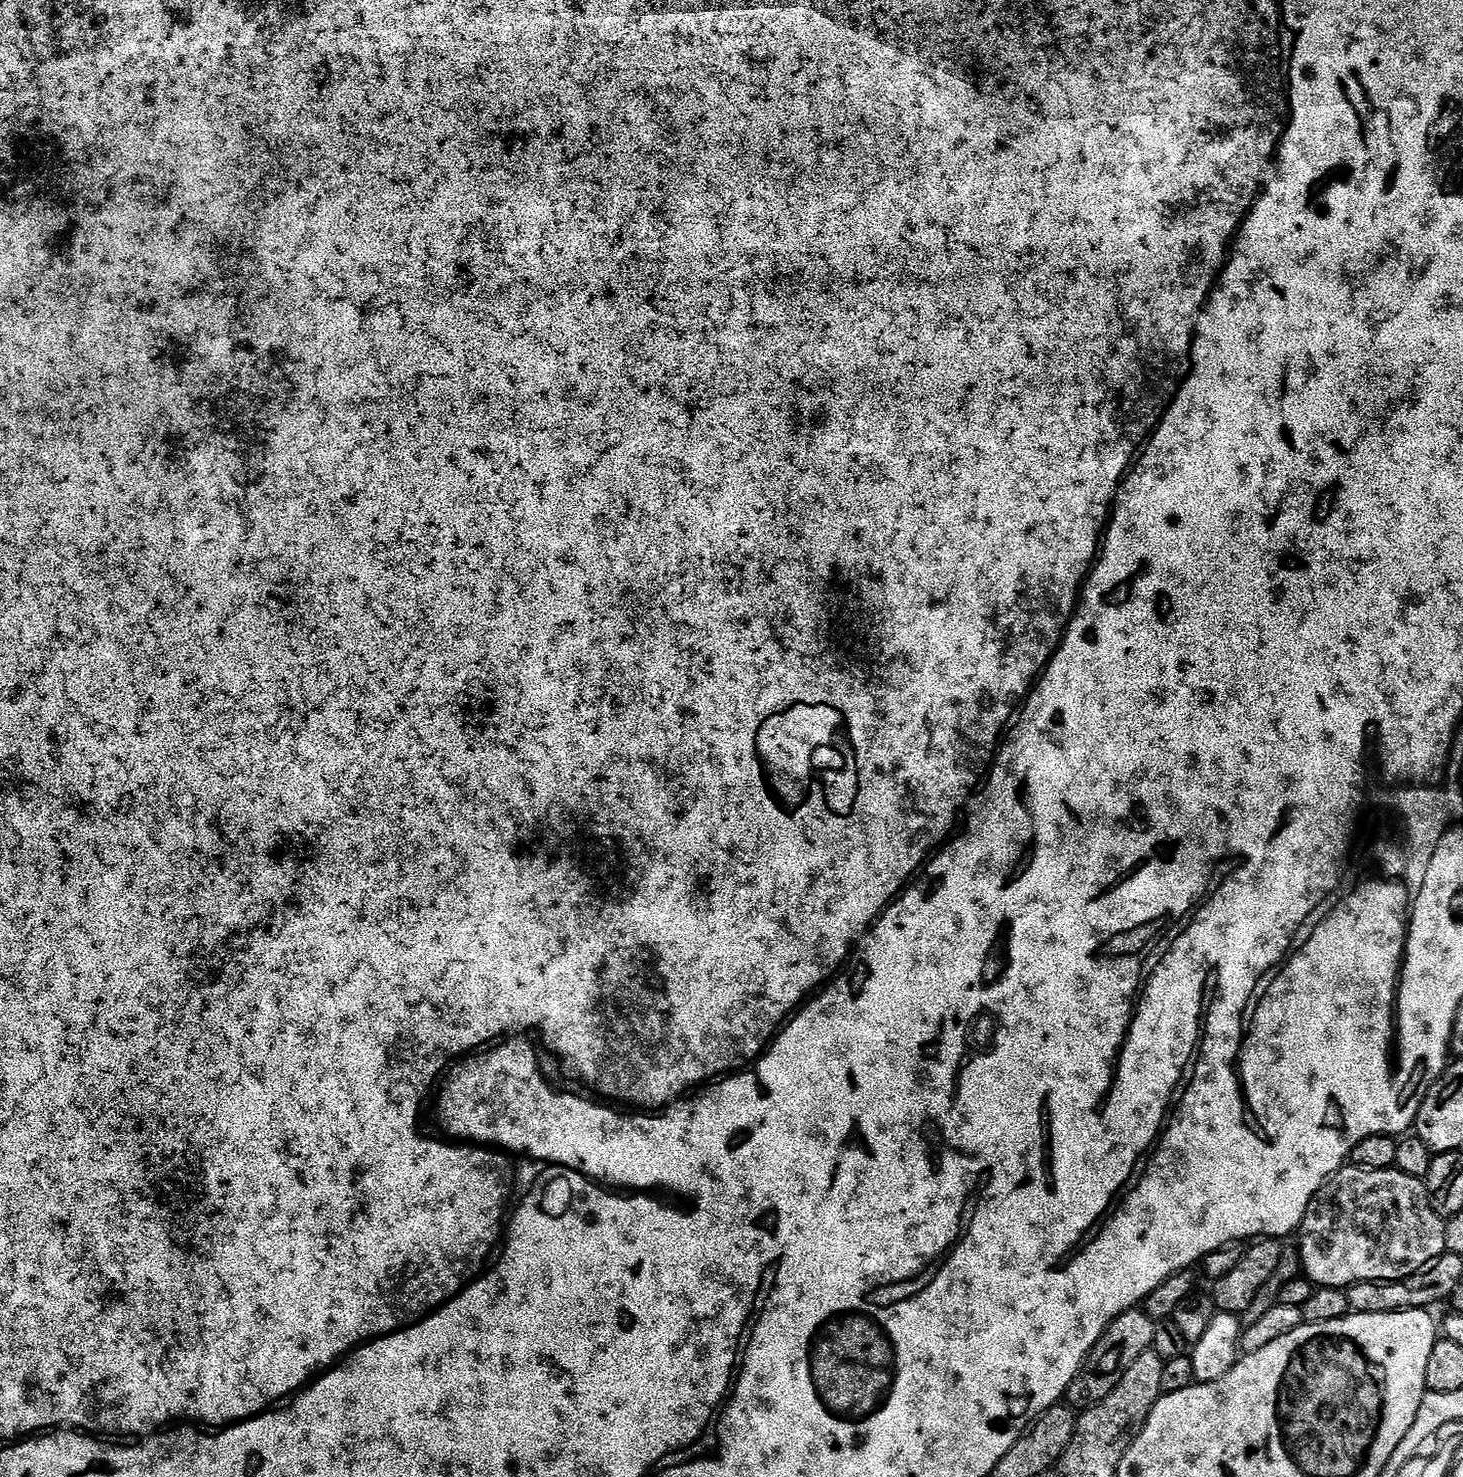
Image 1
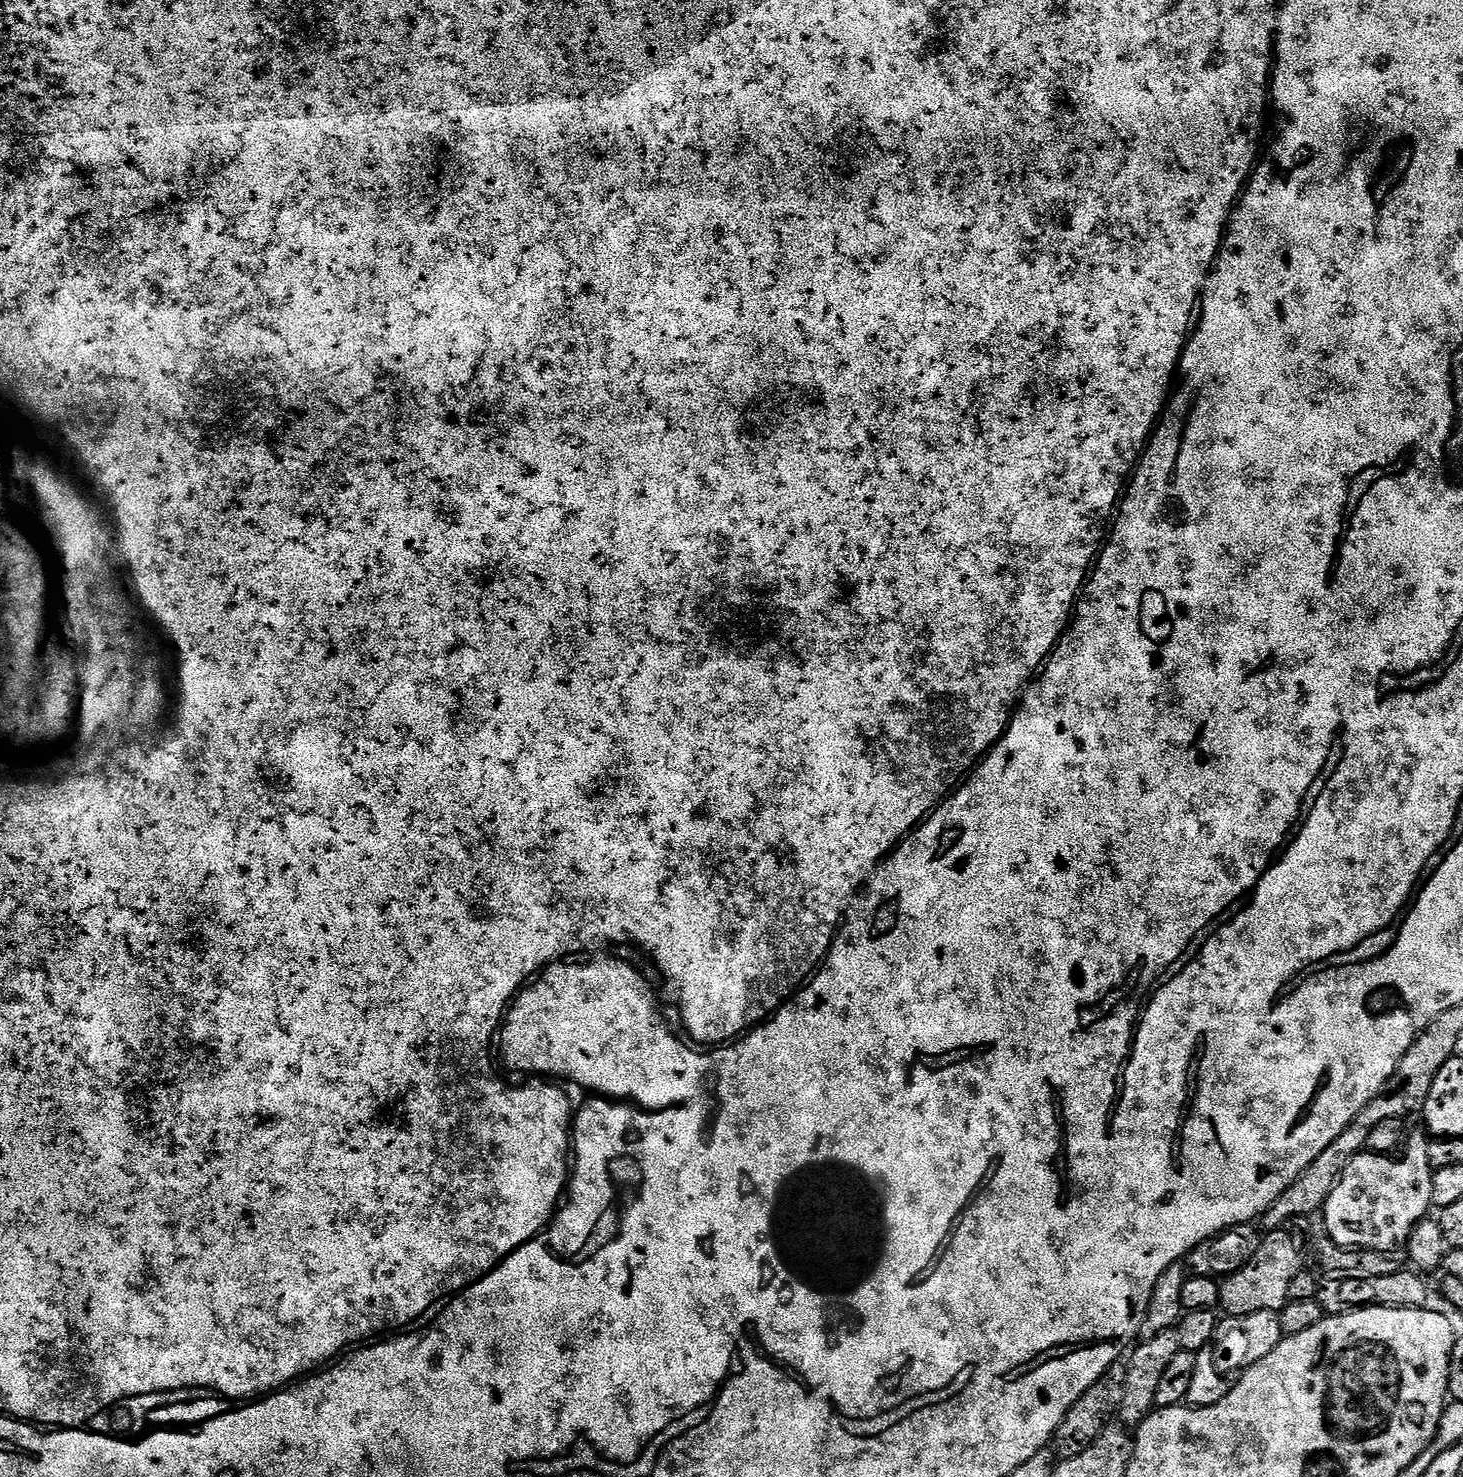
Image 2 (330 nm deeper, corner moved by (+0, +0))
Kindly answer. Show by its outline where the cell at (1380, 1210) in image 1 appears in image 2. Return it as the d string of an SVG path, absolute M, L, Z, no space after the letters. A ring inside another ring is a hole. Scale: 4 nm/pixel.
M1419 1130L1407 1137L1406 1151L1401 1160L1392 1160L1391 1155L1377 1154L1367 1150L1355 1156L1346 1166L1344 1175L1340 1177L1338 1186L1334 1186L1334 1194L1326 1202L1322 1213L1322 1223L1334 1242L1343 1248L1365 1248L1375 1252L1395 1253L1395 1248L1403 1249L1412 1237L1413 1230L1419 1226L1433 1211L1432 1174L1430 1154L1428 1153L1429 1133Z

